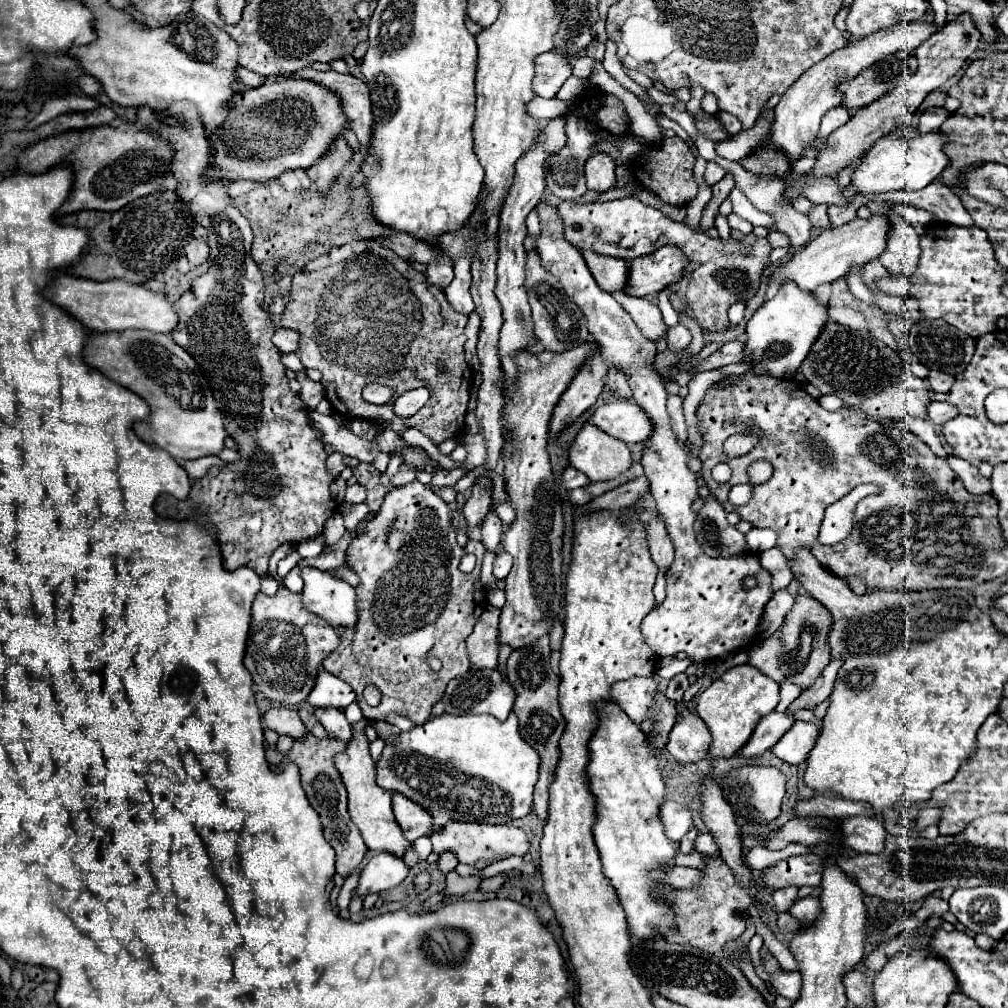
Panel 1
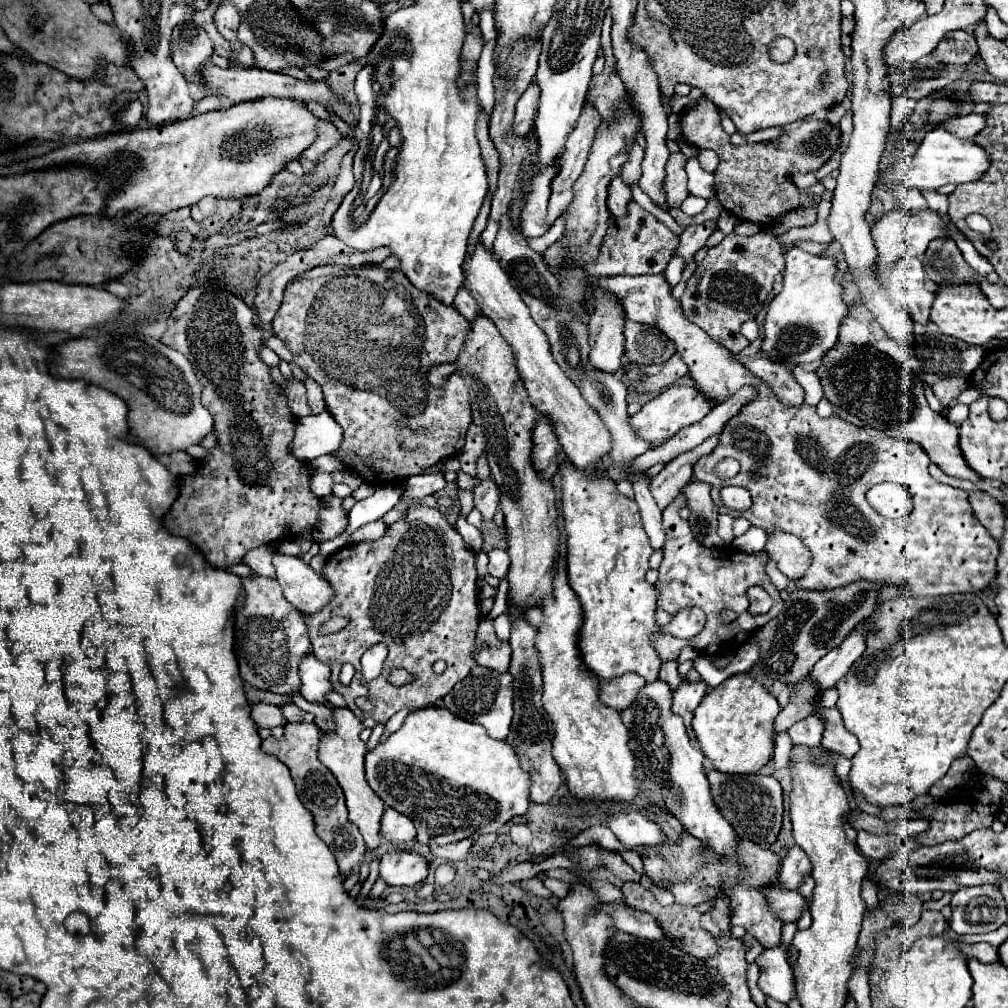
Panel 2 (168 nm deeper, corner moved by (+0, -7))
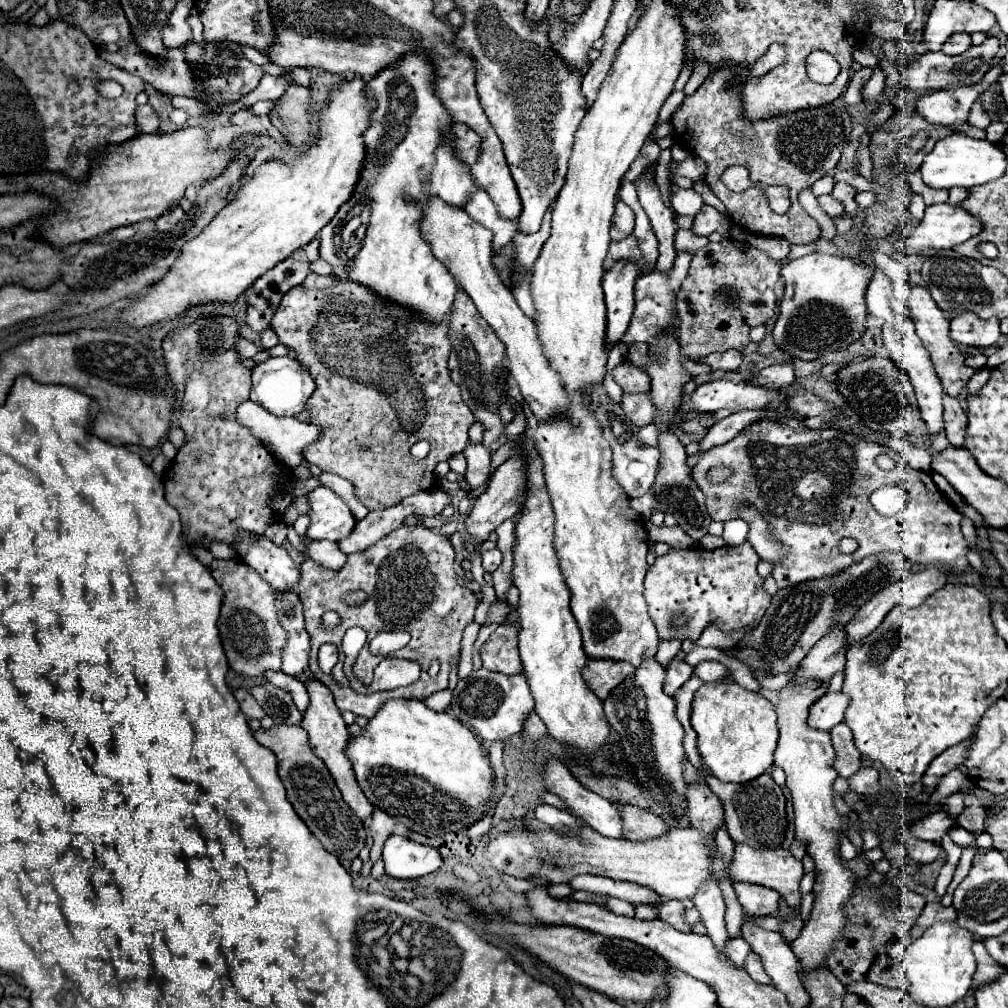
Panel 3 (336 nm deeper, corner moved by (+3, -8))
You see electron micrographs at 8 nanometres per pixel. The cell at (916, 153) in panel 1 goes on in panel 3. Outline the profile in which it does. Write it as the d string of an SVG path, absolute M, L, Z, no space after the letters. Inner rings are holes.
M952 133L944 139L940 139L934 147L932 153L924 157L924 165L920 169L922 179L928 187L938 187L938 189L950 189L950 187L976 187L984 185L988 181L994 181L1002 177L1006 171L1006 159L1004 151L1000 151L998 145L990 143L988 139L972 139L968 135Z

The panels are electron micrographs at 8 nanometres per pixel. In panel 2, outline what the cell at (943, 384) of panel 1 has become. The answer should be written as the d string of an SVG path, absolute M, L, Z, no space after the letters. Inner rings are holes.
M959 376L959 378L945 378L935 382L933 386L935 396L941 400L943 406L949 406L951 400L955 400L963 390L969 388L969 378L967 376Z

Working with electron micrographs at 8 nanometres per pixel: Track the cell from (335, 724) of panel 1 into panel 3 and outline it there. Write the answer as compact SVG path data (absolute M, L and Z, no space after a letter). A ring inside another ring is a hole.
M266 671L264 677L266 677L270 683L274 683L276 687L288 691L300 711L304 711L304 709L308 707L308 693L306 693L306 687L304 687L304 683L302 683L300 679L296 679L296 677L292 677L292 675L286 675L286 673L282 673L282 671Z

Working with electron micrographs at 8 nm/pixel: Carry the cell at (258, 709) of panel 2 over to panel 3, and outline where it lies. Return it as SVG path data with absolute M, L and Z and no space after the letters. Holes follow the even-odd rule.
M236 689L234 697L236 697L240 709L244 711L244 715L248 719L262 719L264 717L264 709L260 709L260 705L256 703L256 699L246 689Z

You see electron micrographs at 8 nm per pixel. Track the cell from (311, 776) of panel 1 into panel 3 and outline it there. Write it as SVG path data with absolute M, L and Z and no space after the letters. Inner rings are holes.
M274 725L272 729L258 729L254 733L256 741L274 751L278 759L278 777L286 787L286 797L292 803L298 817L308 825L314 837L324 845L326 851L334 853L340 861L348 863L358 857L360 849L366 841L364 823L356 817L356 813L344 803L340 789L336 787L330 771L318 759L310 745L308 733L300 725Z

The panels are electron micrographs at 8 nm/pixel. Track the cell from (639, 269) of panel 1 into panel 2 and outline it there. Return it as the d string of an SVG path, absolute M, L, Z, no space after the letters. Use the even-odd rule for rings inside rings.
M713 222L701 224L701 226L687 226L685 232L679 236L679 246L675 248L675 256L681 256L685 260L685 266L693 262L693 256L699 248L705 246L705 240L715 230Z

